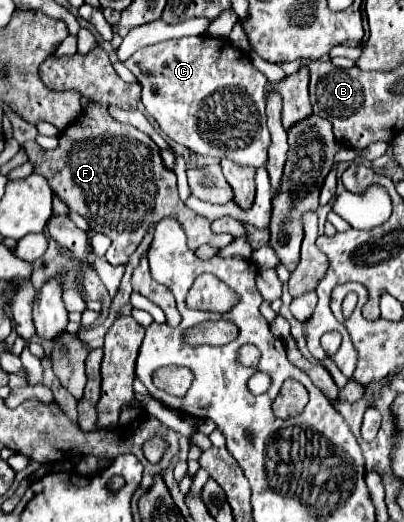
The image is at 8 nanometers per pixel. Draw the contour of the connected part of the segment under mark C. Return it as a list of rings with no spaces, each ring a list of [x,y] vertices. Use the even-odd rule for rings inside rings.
[[[203,35],[159,41],[133,53],[125,67],[141,83],[145,109],[169,139],[199,155],[227,157],[251,167],[265,165],[269,149],[265,115],[267,79],[227,39]]]

